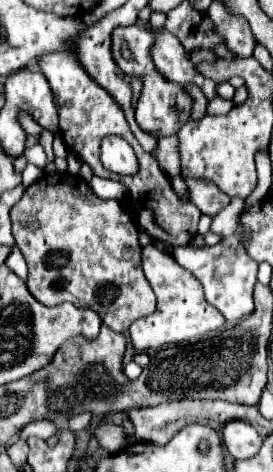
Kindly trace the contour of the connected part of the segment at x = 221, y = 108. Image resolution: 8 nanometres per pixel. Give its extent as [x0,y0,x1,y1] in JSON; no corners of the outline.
[208,96,234,114]

